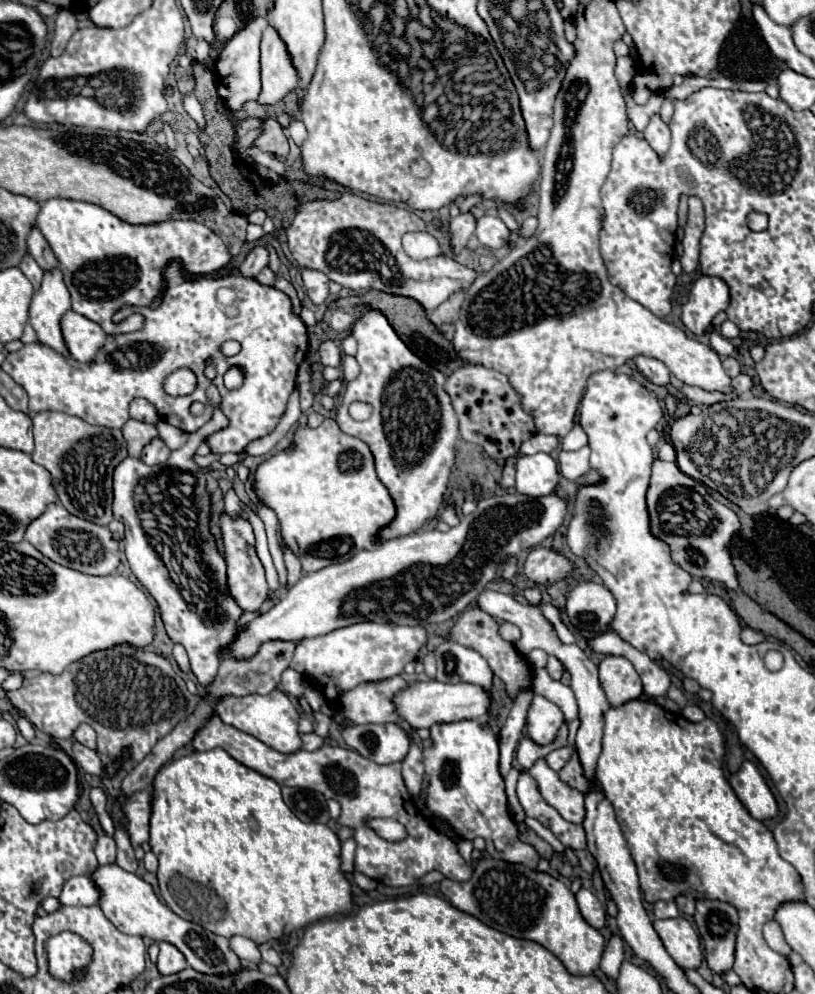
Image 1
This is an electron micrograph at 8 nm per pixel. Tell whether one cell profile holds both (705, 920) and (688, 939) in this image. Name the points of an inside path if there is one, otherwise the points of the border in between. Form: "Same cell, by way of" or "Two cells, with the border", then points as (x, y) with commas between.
Two cells, with the border (691, 920), (694, 923), (694, 926), (696, 927), (697, 933), (699, 933), (699, 937), (701, 938), (701, 945), (703, 947), (703, 955), (705, 960)

